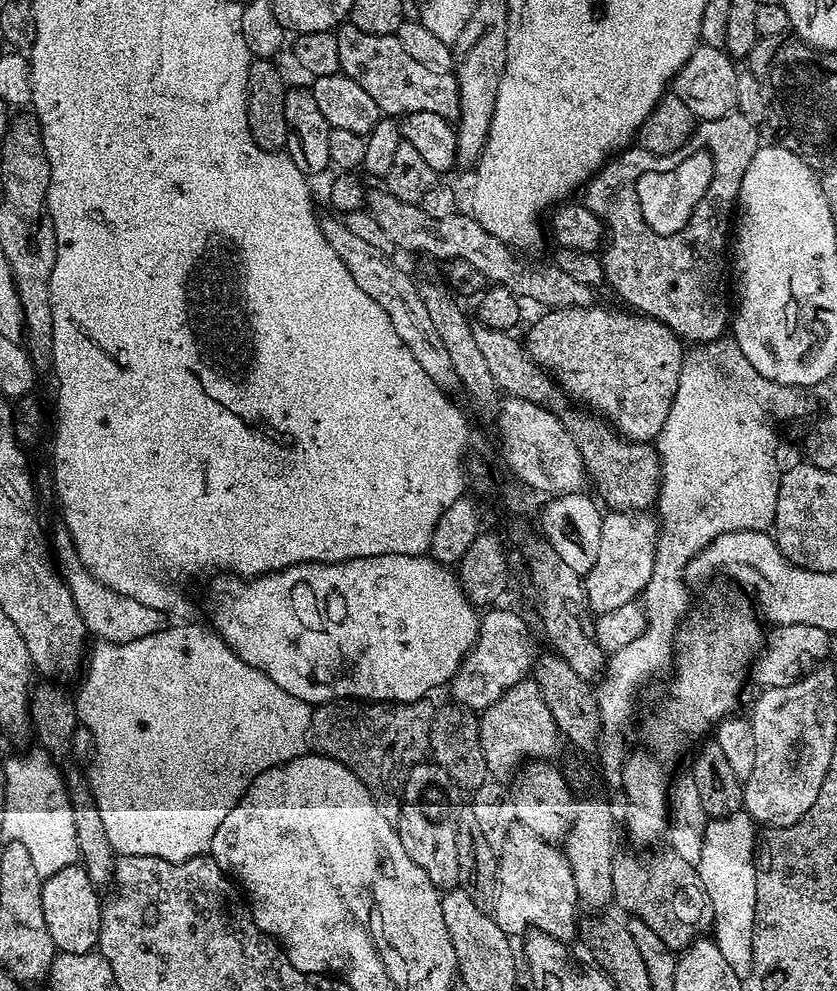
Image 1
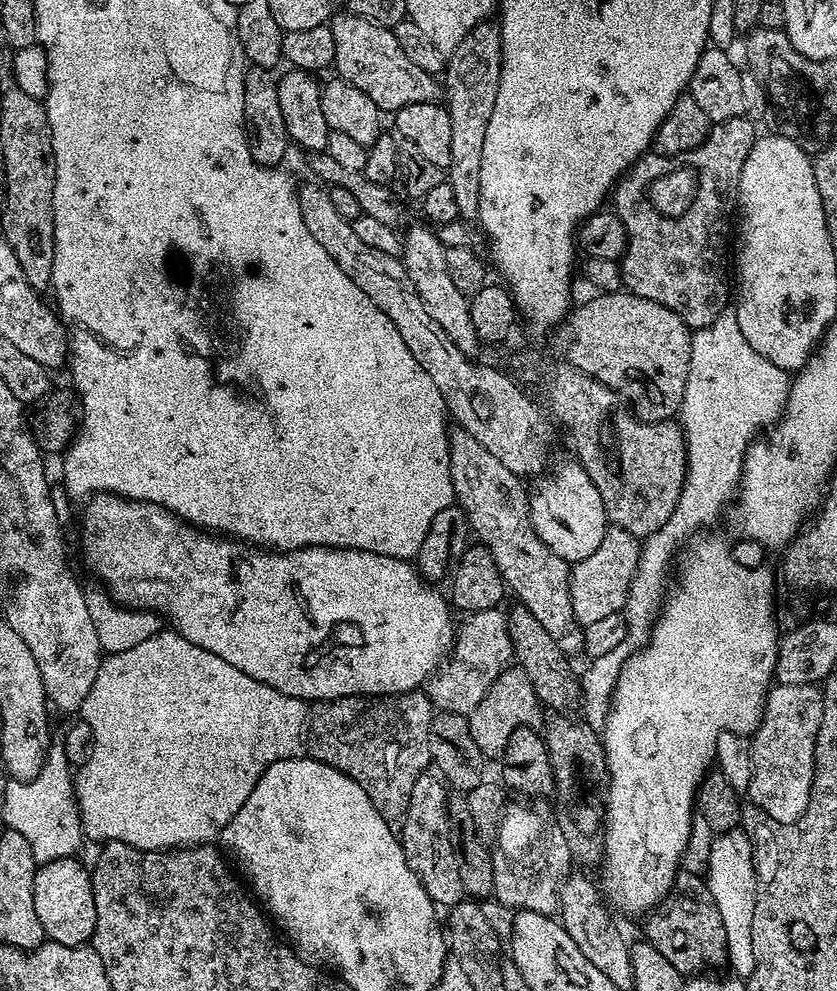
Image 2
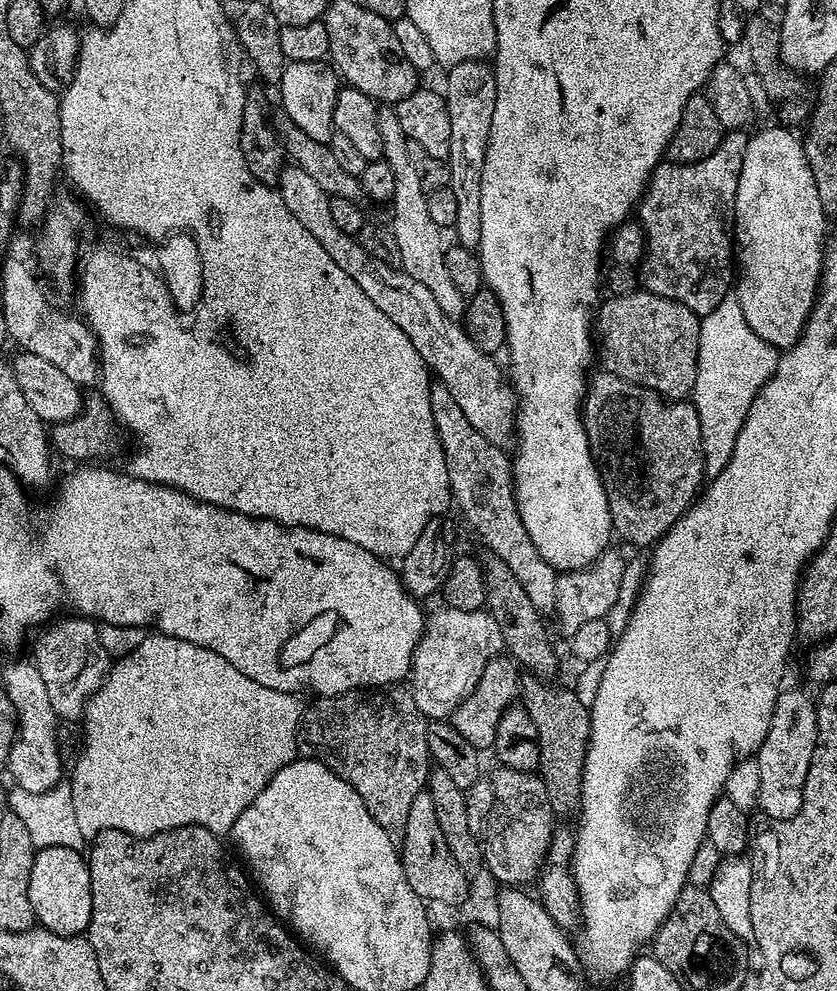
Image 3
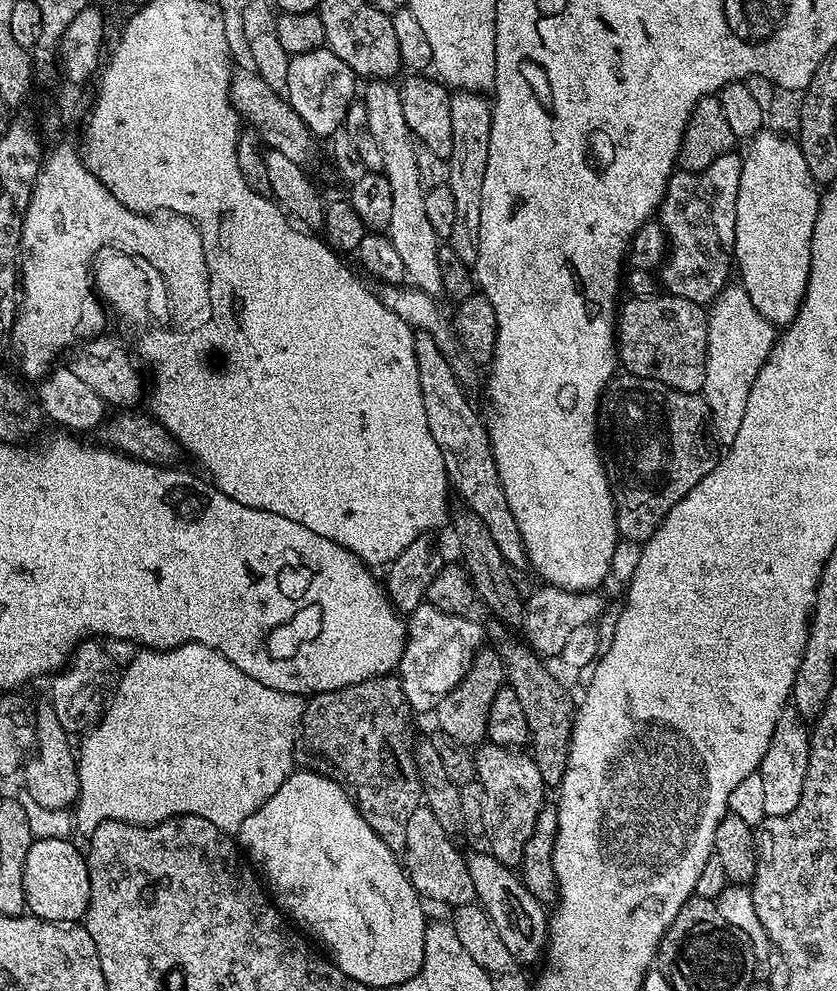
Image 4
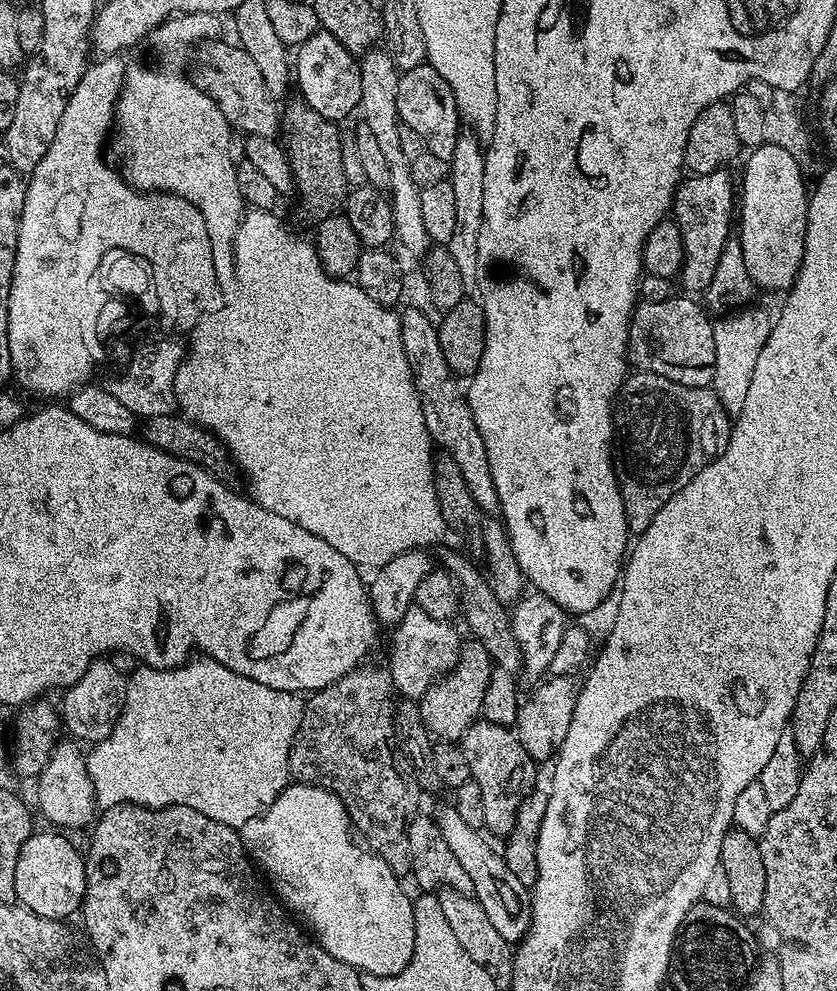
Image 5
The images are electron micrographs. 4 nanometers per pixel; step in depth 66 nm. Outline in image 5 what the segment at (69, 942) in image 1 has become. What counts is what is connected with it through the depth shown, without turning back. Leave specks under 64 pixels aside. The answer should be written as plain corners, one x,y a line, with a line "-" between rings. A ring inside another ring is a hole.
56,830
33,831
32,837
18,854
18,866
14,866
14,890
16,899
25,908
34,910
42,918
67,921
81,911
86,894
86,870
84,856
67,840
67,835

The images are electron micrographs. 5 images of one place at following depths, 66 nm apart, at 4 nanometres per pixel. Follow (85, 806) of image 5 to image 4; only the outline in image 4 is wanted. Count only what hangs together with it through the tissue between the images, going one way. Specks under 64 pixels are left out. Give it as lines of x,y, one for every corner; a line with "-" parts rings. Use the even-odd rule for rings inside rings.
51,703
35,705
34,715
36,717
36,747
31,756
28,757
23,769
24,788
27,799
38,802
38,806
47,808
71,809
76,802
78,786
78,770
76,762
77,753
74,744
71,744
69,733
58,722

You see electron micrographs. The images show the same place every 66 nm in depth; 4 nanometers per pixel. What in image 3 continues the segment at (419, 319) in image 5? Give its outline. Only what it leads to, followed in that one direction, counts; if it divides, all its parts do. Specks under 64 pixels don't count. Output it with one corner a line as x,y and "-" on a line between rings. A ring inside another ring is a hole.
439,382
433,383
430,404
434,414
434,426
438,430
438,442
442,442
442,454
446,458
446,474
450,478
455,507
458,506
464,511
465,522
476,531
477,538
484,543
483,547
502,558
506,566
510,566
514,578
522,582
522,590
526,590
530,602
534,602
534,606
541,610
555,609
558,573
550,566
550,562
546,562
546,558
542,558
542,554
538,554
534,542
530,542
530,534
526,534
526,526
522,526
522,518
516,505
516,491
512,485
512,461
506,455
505,449
496,448
486,442
486,438
482,438
482,434
478,434
478,430
470,426
466,414
462,414
458,402
454,402
451,397
450,390
446,390
446,386

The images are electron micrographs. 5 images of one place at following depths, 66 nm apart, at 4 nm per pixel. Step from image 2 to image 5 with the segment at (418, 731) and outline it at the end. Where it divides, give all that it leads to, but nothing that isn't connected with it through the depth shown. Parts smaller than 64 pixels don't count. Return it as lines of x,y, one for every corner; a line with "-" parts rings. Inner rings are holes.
372,662
311,693
304,700
302,722
292,739
288,770
293,781
333,792
348,809
359,839
404,878
412,870
408,822
421,811
422,793
407,771
400,772
396,761
392,696
392,676
387,667
375,668

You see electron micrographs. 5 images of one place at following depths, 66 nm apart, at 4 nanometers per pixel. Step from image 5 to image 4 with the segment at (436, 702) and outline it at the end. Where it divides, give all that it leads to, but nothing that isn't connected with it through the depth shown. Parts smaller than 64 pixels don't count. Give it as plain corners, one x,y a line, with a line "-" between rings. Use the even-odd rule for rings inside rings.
485,646
476,653
472,660
470,670
464,675
464,680
454,690
450,690
434,709
436,724
443,735
454,738
458,742
469,746
479,746
485,743
488,735
488,719
490,718
490,705
494,702
494,694
505,687
506,673
500,653
495,647

